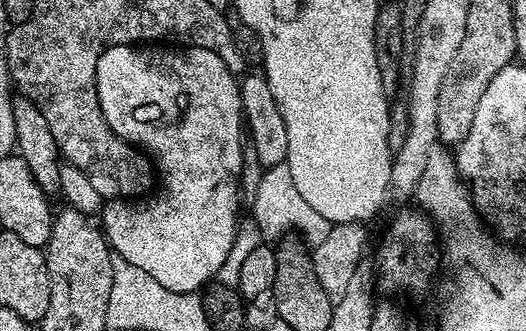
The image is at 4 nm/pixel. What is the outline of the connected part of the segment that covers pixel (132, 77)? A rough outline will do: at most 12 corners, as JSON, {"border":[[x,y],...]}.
{"border":[[107,48],[96,97],[150,154],[154,230],[115,251],[171,292],[236,235],[241,85],[216,50]]}

